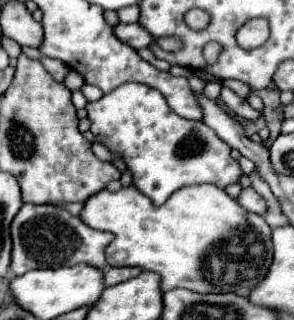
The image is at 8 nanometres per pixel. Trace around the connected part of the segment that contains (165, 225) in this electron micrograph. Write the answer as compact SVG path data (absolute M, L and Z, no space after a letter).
M134 184L122 186L118 192L108 192L104 188L84 202L80 220L94 230L114 234L114 240L106 248L108 266L138 266L142 270L156 272L162 278L162 292L172 288L186 288L200 294L222 294L234 292L236 288L252 288L266 276L272 264L270 226L266 224L264 216L244 210L238 200L230 198L224 190L212 184L184 186L176 190L162 206L154 206L152 200L136 190Z

